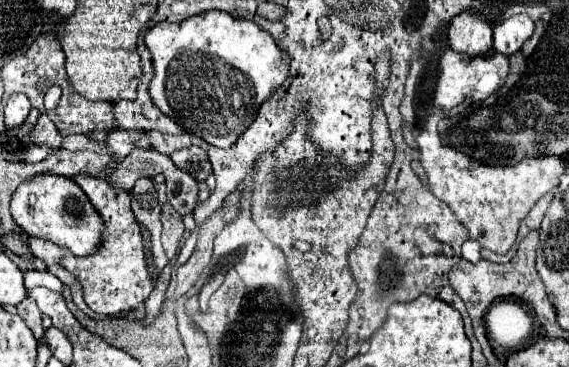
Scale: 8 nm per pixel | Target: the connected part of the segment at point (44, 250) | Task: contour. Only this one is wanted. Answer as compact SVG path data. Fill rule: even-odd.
M79 175L73 181L85 191L85 195L89 197L93 207L99 211L99 215L105 221L103 249L91 257L75 257L73 253L67 253L65 249L57 249L57 245L47 245L47 241L37 241L29 237L31 253L37 259L41 259L45 265L59 263L71 275L75 275L83 287L83 299L91 311L101 313L101 315L115 315L121 311L137 309L137 305L143 303L153 291L153 281L147 271L143 237L141 237L139 223L131 211L129 193L115 189L107 185L103 179L97 179L91 175Z

